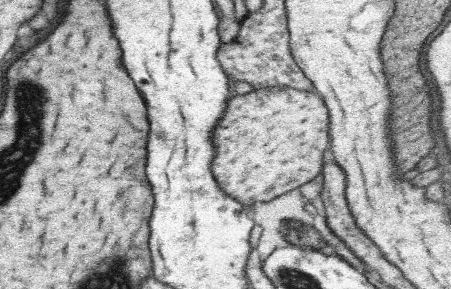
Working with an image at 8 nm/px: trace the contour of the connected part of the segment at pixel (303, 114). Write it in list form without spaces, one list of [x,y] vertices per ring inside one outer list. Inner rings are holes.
[[[264,87],[263,89],[251,90],[246,94],[239,95],[226,101],[225,113],[216,121],[211,134],[211,143],[213,146],[213,158],[210,161],[210,171],[217,185],[224,191],[225,195],[232,197],[237,203],[247,207],[255,202],[269,201],[282,193],[298,188],[300,185],[311,181],[320,173],[323,167],[323,151],[329,147],[329,137],[327,137],[327,109],[320,98],[315,97],[315,91],[299,91],[292,87]]]

